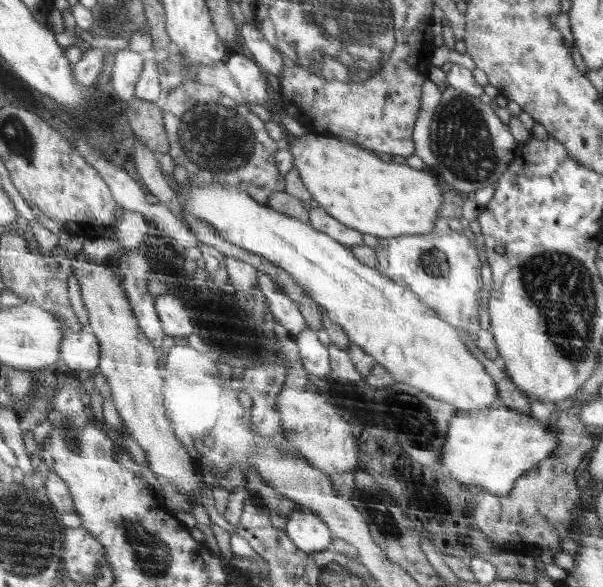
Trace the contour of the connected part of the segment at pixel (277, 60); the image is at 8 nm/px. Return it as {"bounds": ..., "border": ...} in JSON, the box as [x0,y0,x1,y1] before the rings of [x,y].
{"bounds":[239,22,283,78],"border":[[[244,22],[244,25],[239,25],[240,34],[244,40],[244,50],[251,58],[258,61],[262,68],[266,68],[267,72],[276,75],[279,78],[283,67],[283,55],[276,47],[263,37],[260,30],[251,22]]]}

